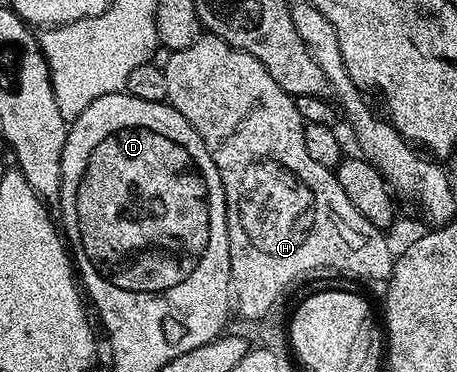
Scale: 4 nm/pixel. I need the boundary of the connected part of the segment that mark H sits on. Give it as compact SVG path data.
M201 35L194 43L184 49L176 49L166 54L167 62L162 62L161 68L165 71L165 83L169 87L167 101L181 115L185 115L188 123L195 128L197 135L205 143L213 163L217 163L217 171L221 175L221 183L225 187L225 199L227 200L227 234L229 235L229 267L231 268L231 291L234 304L237 306L237 313L252 323L258 322L275 302L283 297L282 293L298 279L302 273L307 273L310 269L344 269L347 273L352 273L355 277L372 277L380 283L386 282L391 276L393 264L393 252L391 245L387 242L388 234L384 230L373 227L353 203L349 203L349 195L341 191L341 183L337 183L334 172L321 163L315 162L309 155L309 150L305 148L305 124L303 117L297 111L295 98L286 93L281 87L277 87L277 79L265 71L265 67L253 55L225 43L214 35Z

